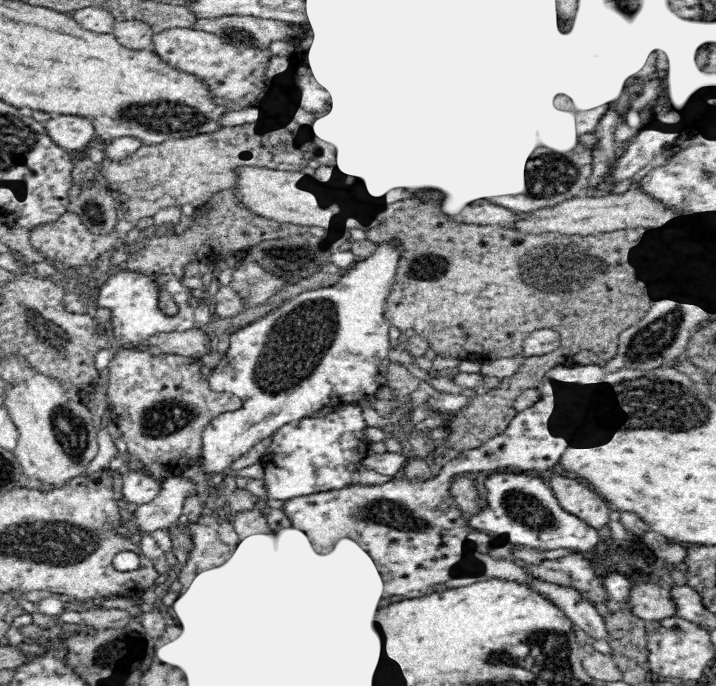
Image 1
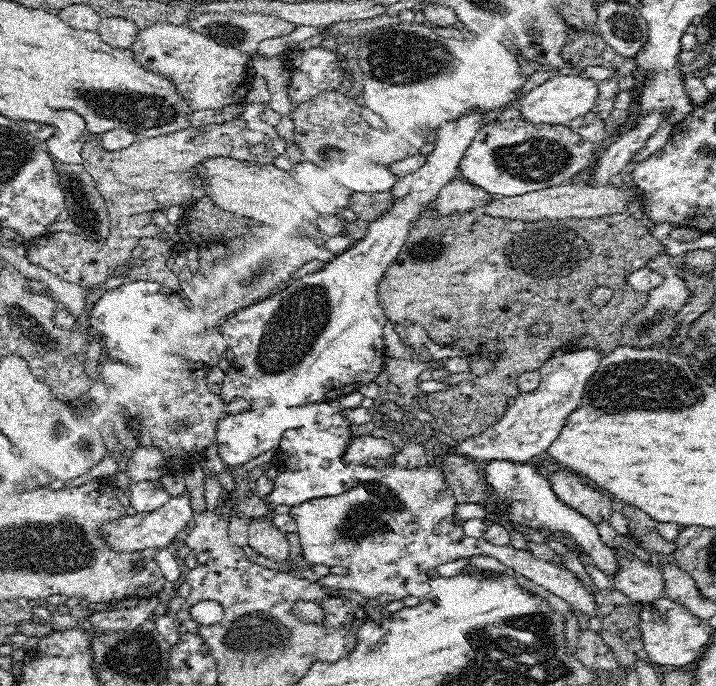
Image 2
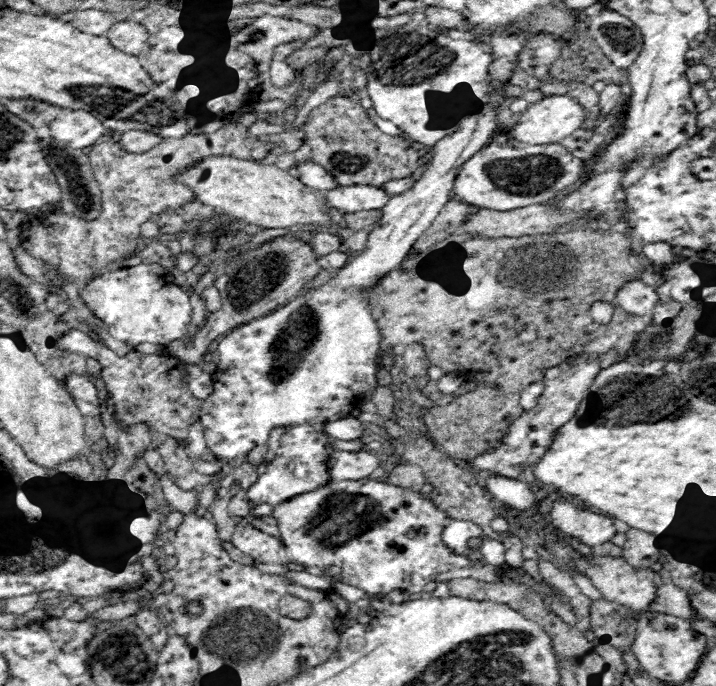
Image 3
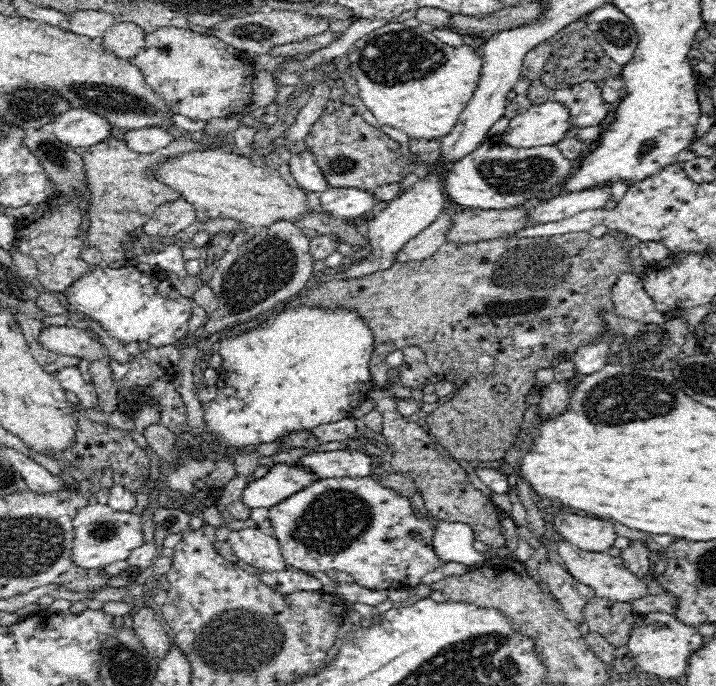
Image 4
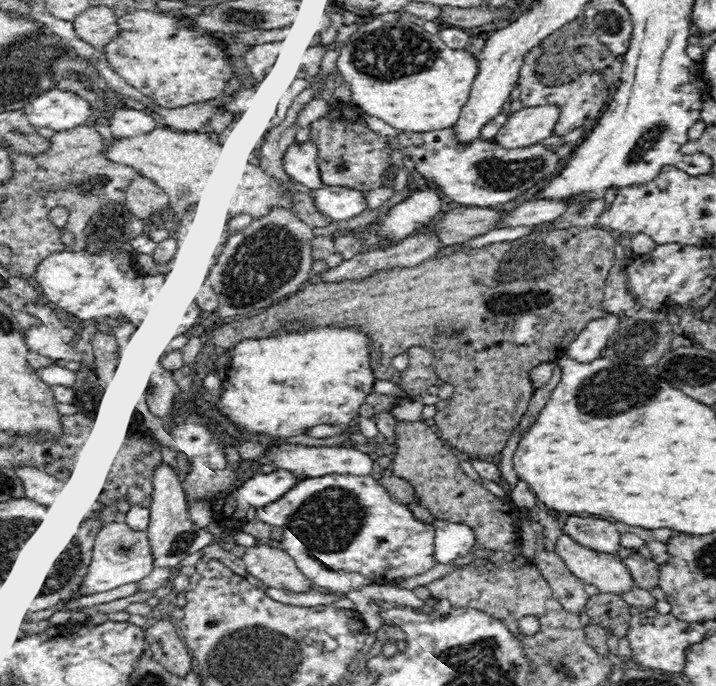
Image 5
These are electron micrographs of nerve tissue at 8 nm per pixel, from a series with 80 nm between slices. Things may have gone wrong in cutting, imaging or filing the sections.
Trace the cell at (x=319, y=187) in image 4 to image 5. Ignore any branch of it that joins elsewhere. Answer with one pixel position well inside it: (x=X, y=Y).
(x=300, y=161)

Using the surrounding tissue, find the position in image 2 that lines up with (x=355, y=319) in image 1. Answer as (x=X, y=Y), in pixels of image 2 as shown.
(x=354, y=304)

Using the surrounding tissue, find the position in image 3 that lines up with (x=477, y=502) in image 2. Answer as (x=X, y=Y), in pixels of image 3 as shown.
(x=478, y=517)

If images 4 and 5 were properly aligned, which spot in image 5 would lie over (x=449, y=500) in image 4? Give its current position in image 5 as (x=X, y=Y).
(x=457, y=499)

